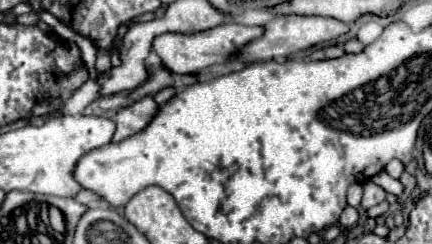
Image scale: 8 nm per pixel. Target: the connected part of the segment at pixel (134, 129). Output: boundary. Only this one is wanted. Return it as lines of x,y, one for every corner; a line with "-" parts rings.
145,97
129,107
123,107
117,111
115,115
115,133
113,133
113,139
111,141
121,141
129,135
135,135
139,133
141,129
147,127
147,123
153,119
153,115
157,113
157,103
153,101
153,97

